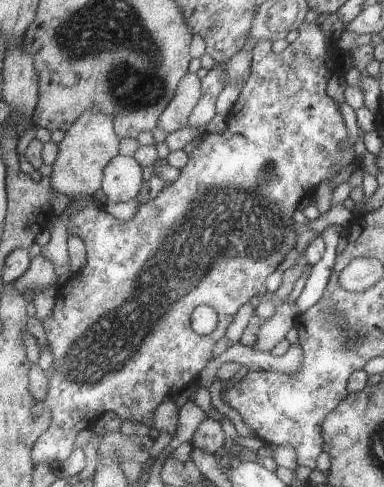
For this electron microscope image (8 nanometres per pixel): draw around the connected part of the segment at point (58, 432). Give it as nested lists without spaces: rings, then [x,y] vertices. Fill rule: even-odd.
[[[315,21],[303,22],[298,29],[298,37],[294,42],[279,53],[271,49],[271,41],[259,41],[253,51],[253,69],[251,77],[241,89],[240,95],[227,116],[227,127],[221,134],[206,134],[201,143],[189,153],[189,163],[181,170],[181,175],[175,183],[166,184],[162,191],[138,209],[133,219],[121,220],[111,215],[103,204],[97,200],[87,202],[83,209],[71,215],[69,219],[69,235],[81,237],[85,242],[88,251],[88,258],[85,267],[78,271],[72,280],[63,288],[63,293],[57,298],[57,305],[53,310],[53,315],[45,319],[42,323],[46,329],[49,339],[49,347],[55,357],[55,373],[53,373],[49,383],[49,397],[45,401],[46,407],[51,408],[52,423],[51,427],[35,442],[33,459],[35,463],[47,463],[49,468],[56,471],[69,459],[75,451],[75,439],[81,431],[91,428],[94,421],[103,413],[113,411],[117,413],[123,421],[135,421],[153,426],[156,410],[161,403],[169,397],[176,397],[189,386],[198,384],[198,379],[202,371],[206,369],[211,360],[216,358],[215,345],[219,343],[221,337],[227,339],[227,331],[237,313],[241,311],[243,305],[249,301],[261,300],[270,296],[265,288],[265,279],[275,273],[275,270],[285,255],[295,249],[298,231],[295,229],[295,211],[304,197],[312,198],[315,191],[323,181],[335,177],[341,169],[349,167],[355,161],[355,149],[349,145],[349,129],[345,121],[341,108],[329,97],[327,93],[327,83],[334,74],[327,65],[333,61],[333,49],[329,43],[329,37],[321,31],[321,27]],[[202,305],[213,305],[221,317],[221,328],[211,335],[199,335],[195,333],[191,323],[191,315],[197,307]]]

